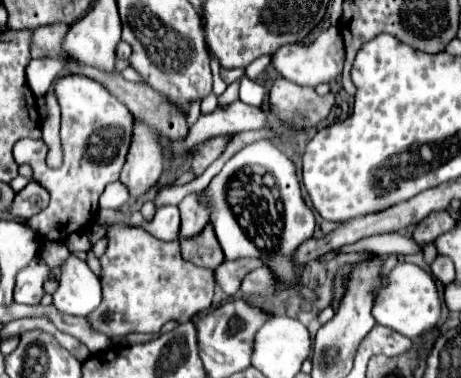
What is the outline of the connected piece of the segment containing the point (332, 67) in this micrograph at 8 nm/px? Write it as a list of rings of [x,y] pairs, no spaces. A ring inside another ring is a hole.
[[[330,26],[308,46],[304,44],[282,46],[280,50],[274,52],[272,64],[284,78],[300,86],[318,86],[324,82],[332,82],[342,74],[342,66],[344,66],[344,42],[340,38],[340,30],[336,26]]]

